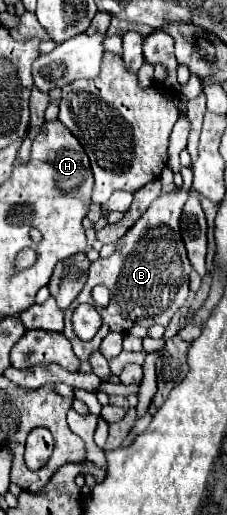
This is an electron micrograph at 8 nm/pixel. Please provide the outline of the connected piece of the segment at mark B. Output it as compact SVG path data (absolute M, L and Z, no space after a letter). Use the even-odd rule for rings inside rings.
M176 189L172 193L160 195L152 201L148 211L134 223L134 227L116 243L116 251L106 257L98 259L90 265L88 283L78 299L64 311L64 331L62 335L70 339L74 353L80 361L90 361L90 355L100 347L100 341L112 333L126 333L132 325L152 327L162 325L168 327L172 315L186 303L188 297L188 275L192 265L186 255L186 247L180 235L180 213L188 199L188 191ZM106 285L110 289L110 303L108 307L98 309L102 315L102 329L96 333L92 341L80 341L72 331L72 313L80 303L92 303L90 287Z

